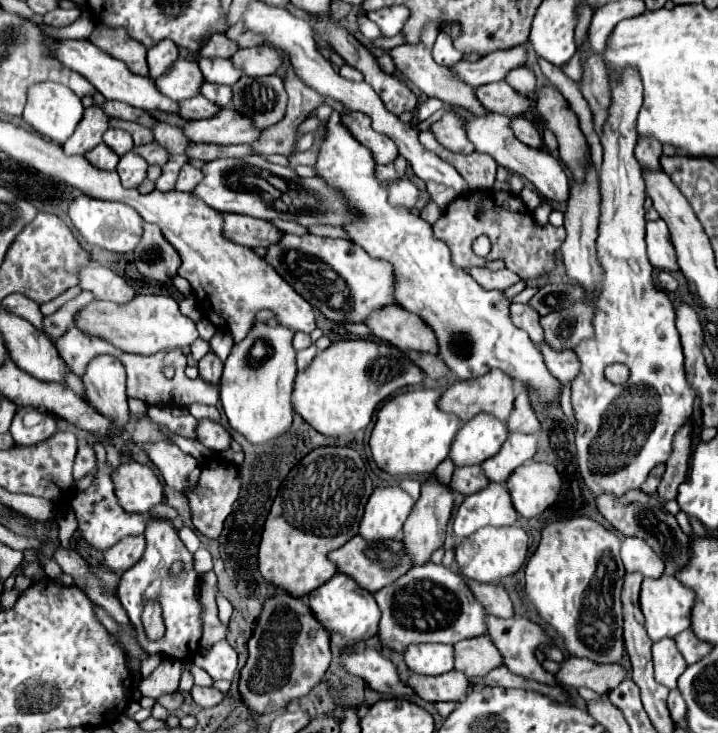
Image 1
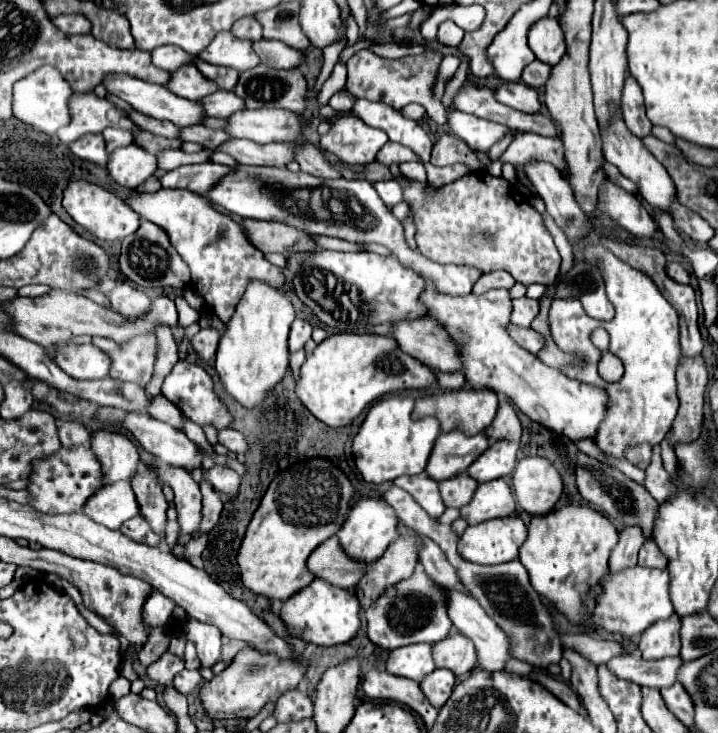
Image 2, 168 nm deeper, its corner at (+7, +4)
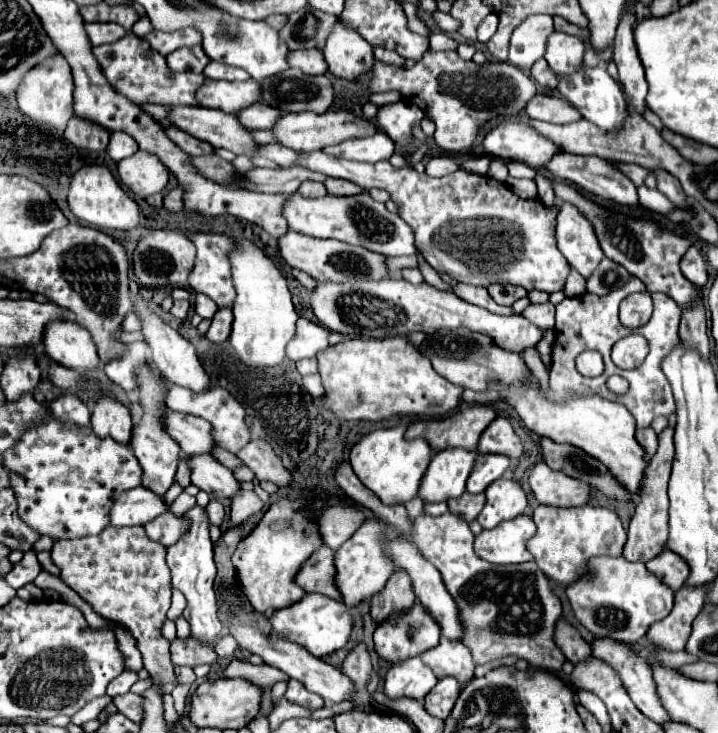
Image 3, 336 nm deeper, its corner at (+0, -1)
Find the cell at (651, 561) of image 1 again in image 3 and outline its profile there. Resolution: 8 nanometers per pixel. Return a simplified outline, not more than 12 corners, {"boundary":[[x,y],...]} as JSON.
{"boundary":[[669,549],[645,565],[677,591],[689,567]]}

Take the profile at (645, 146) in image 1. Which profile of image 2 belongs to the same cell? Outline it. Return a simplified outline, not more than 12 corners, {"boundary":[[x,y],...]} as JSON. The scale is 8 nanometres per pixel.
{"boundary":[[626,74],[622,114],[628,130],[644,138],[650,120],[640,84]]}

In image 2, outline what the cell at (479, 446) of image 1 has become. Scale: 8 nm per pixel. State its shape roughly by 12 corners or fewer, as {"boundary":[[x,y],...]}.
{"boundary":[[440,434],[426,474],[448,480],[488,448],[486,434]]}

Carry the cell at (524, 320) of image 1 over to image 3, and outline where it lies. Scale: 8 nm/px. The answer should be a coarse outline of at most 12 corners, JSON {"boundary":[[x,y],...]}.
{"boundary":[[529,305],[523,313],[539,329],[555,327],[555,305]]}

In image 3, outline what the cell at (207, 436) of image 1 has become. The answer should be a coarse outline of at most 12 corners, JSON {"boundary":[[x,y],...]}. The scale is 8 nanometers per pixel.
{"boundary":[[249,441],[235,455],[259,481],[291,485],[291,473],[267,441]]}

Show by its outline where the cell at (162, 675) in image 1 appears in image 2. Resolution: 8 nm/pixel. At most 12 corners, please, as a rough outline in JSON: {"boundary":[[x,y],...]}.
{"boundary":[[164,652],[148,666],[148,676],[162,686],[172,682],[184,658]]}

